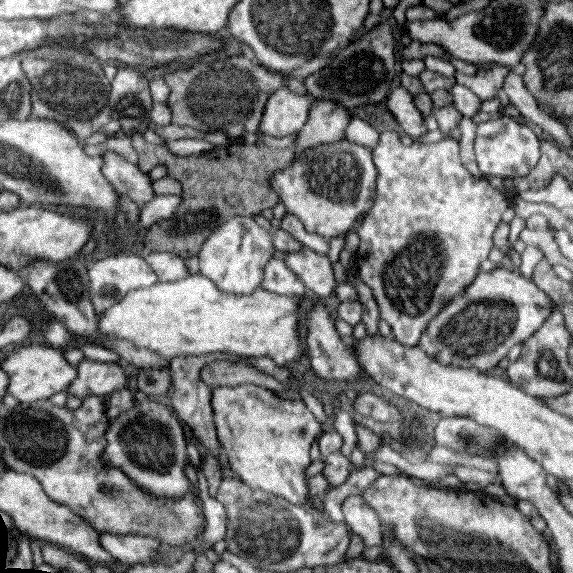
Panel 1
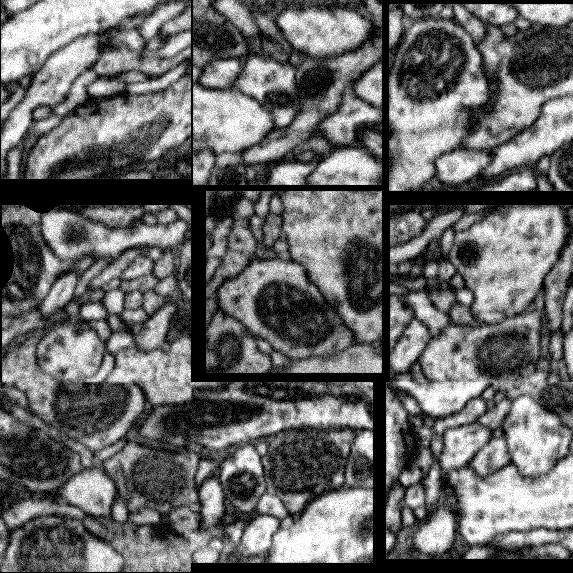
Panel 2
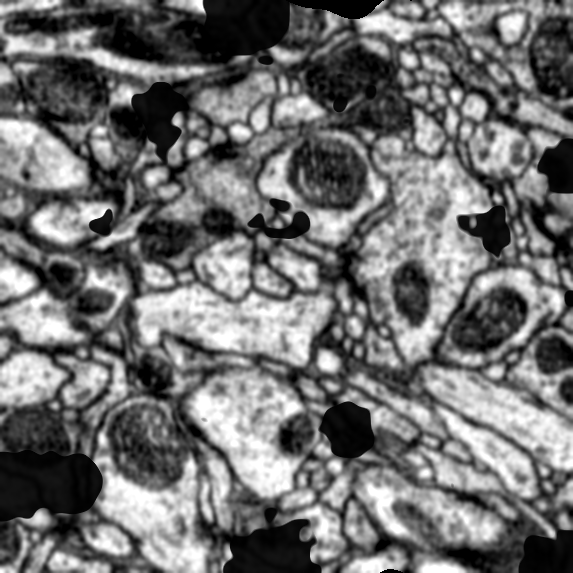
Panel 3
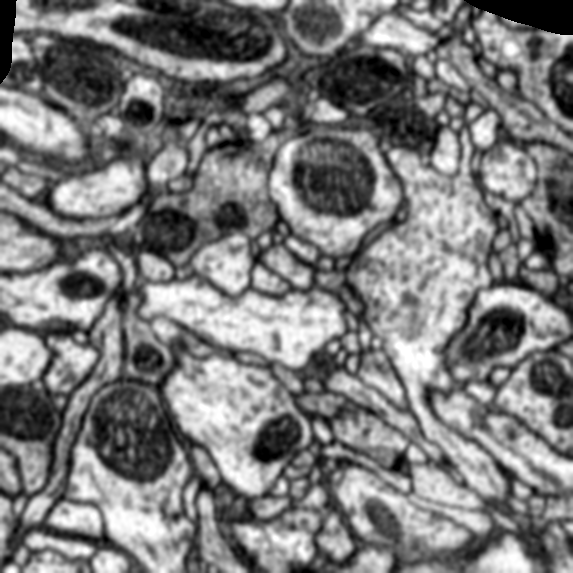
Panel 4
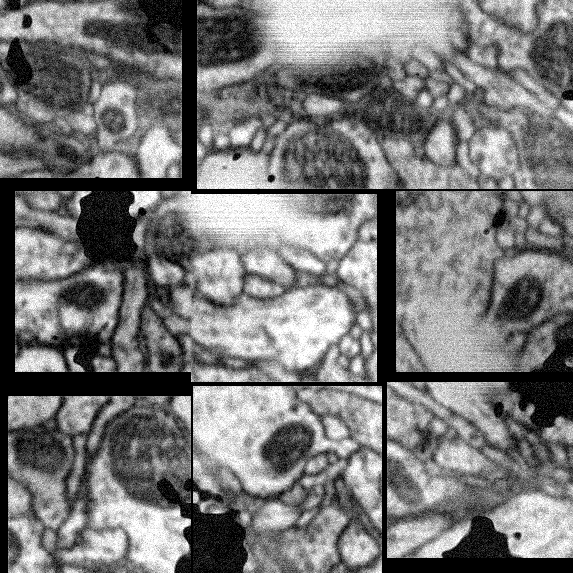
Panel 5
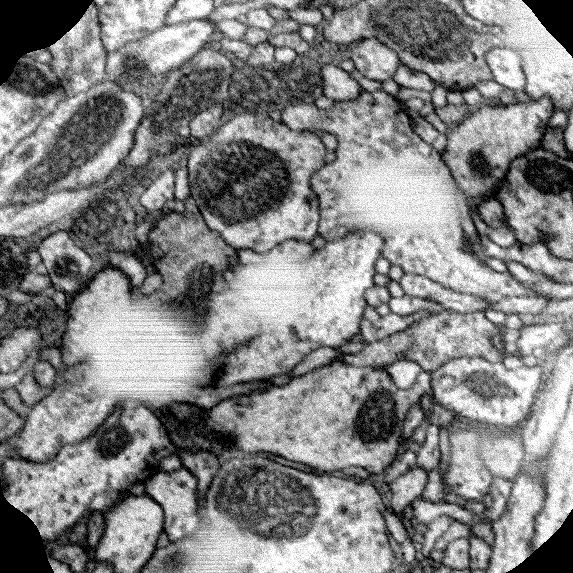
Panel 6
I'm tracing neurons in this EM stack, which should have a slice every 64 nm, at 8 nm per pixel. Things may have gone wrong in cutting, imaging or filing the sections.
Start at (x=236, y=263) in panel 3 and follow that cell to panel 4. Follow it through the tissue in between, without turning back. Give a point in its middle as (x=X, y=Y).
(x=228, y=264)

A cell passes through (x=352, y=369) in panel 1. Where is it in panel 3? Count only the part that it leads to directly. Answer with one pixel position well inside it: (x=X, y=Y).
(x=330, y=363)

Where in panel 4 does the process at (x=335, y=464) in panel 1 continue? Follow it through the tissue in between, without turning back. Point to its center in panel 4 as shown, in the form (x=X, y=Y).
(x=299, y=490)

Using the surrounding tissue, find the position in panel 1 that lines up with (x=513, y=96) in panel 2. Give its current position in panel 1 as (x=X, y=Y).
(x=66, y=474)

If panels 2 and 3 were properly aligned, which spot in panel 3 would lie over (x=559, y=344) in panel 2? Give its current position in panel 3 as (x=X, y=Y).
(x=211, y=521)

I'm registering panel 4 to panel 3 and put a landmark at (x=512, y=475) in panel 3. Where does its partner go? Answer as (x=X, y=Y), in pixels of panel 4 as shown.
(x=494, y=495)

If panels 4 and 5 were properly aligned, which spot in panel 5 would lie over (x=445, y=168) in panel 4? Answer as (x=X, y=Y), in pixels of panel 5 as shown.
(x=433, y=151)

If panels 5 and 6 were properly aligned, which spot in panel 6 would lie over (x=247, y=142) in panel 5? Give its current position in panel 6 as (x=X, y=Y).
(x=165, y=200)

